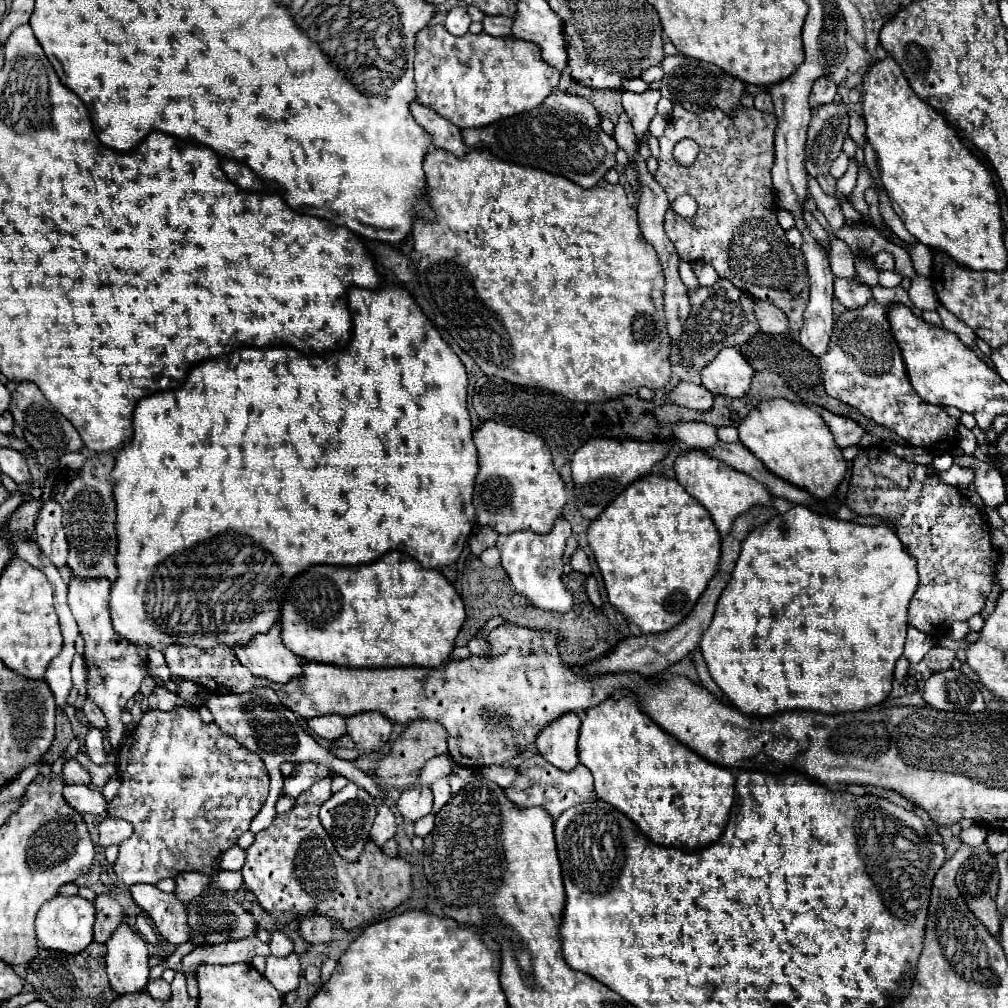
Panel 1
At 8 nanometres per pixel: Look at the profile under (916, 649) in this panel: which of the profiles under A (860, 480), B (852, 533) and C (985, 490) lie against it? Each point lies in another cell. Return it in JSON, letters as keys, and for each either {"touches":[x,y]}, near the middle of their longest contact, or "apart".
{"A":{"touches":[923,631]},"B":{"touches":[905,639]},"C":"apart"}

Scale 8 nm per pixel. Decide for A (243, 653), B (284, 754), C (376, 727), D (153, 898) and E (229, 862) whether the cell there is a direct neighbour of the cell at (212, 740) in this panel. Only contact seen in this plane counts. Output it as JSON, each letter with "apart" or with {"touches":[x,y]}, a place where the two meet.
{"A":"apart","B":{"touches":[258,757]},"C":"apart","D":{"touches":[142,883]},"E":{"touches":[219,855]}}

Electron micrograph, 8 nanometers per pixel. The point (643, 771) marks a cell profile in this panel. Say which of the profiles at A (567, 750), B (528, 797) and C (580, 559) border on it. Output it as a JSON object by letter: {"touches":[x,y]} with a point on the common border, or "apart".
{"A":{"touches":[577,738]},"B":{"touches":[592,777]},"C":"apart"}

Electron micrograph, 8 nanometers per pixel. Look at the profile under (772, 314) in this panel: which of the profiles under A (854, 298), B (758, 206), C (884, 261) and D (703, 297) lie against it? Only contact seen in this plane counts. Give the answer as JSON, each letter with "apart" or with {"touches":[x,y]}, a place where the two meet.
{"A":"apart","B":{"touches":[780,309]},"C":"apart","D":{"touches":[755,316]}}

